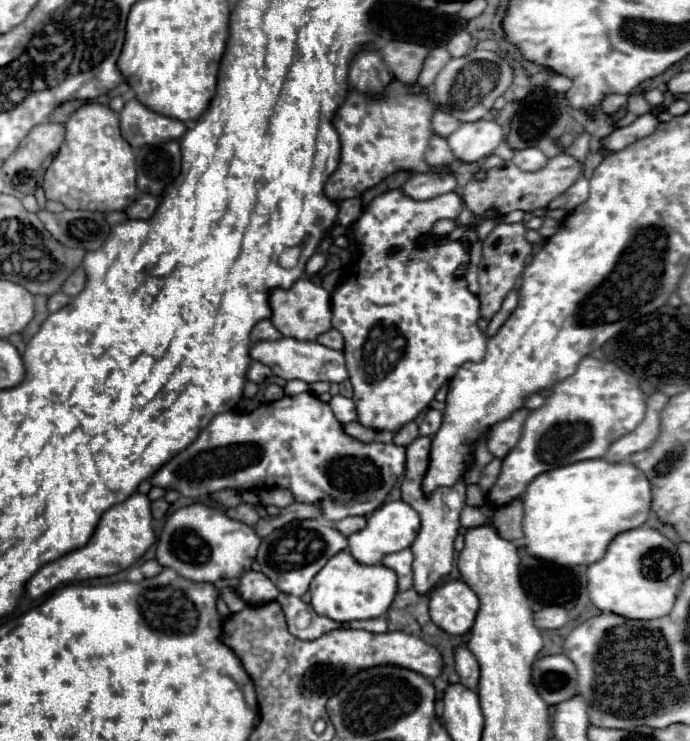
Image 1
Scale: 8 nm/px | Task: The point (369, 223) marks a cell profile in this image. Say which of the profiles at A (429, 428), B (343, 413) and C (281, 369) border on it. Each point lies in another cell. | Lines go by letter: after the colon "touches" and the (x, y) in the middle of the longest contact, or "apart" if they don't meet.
A: touches (422, 412)
B: touches (355, 408)
C: touches (346, 364)

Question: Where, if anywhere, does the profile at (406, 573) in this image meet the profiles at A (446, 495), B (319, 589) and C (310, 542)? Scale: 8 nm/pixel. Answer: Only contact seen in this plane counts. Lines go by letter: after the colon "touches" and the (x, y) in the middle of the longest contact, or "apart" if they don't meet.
A: touches (412, 567)
B: touches (394, 572)
C: apart

